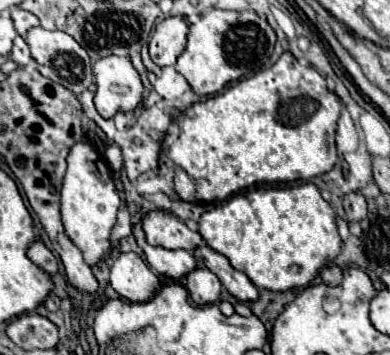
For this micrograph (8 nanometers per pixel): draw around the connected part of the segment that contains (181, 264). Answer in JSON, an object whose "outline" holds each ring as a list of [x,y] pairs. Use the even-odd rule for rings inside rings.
{"outline":[[[135,227],[135,231],[133,231],[133,235],[135,235],[139,247],[145,251],[147,263],[149,263],[159,275],[167,275],[167,277],[175,277],[175,279],[177,279],[177,277],[181,277],[181,275],[189,275],[193,269],[199,267],[199,263],[197,263],[197,259],[193,257],[191,251],[183,251],[183,249],[179,249],[179,251],[169,251],[169,249],[161,249],[161,247],[151,247],[151,245],[145,241],[143,233],[137,231],[137,227]]]}

